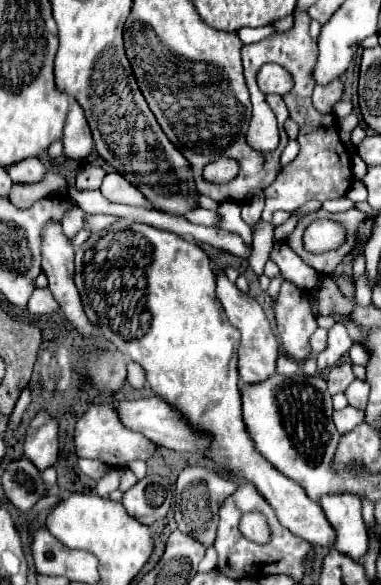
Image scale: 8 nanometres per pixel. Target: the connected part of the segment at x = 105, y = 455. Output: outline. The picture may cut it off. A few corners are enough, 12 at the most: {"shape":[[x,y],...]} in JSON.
{"shape":[[113,402],[93,404],[75,426],[79,458],[125,468],[157,444],[129,430]]}

